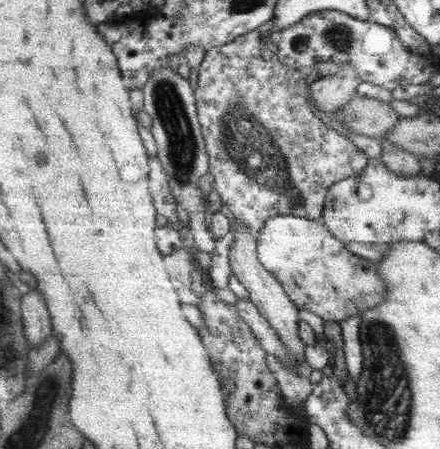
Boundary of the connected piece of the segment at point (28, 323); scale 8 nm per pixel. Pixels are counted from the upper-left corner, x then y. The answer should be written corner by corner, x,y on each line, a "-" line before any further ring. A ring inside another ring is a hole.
32,289
23,295
21,310
29,347
38,347
49,341
53,323
44,296
37,289

